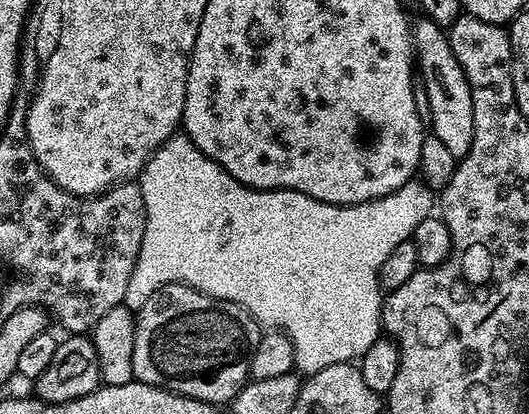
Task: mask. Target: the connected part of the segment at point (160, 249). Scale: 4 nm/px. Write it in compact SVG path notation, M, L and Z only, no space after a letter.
M184 132L174 134L152 154L147 160L147 164L141 169L139 185L143 192L143 204L145 205L145 231L137 263L131 272L131 280L127 280L127 292L123 303L127 309L134 312L141 310L143 304L147 304L147 300L151 300L154 292L160 286L166 286L168 282L186 282L188 286L194 286L196 290L207 296L215 296L219 300L239 304L262 327L270 330L282 330L293 345L293 365L305 376L319 372L331 364L360 360L367 352L367 348L371 348L371 344L375 344L375 340L383 330L381 325L383 291L377 284L379 268L383 264L383 260L387 260L387 256L391 256L394 248L399 248L399 244L412 239L415 228L419 228L419 223L424 218L430 217L435 210L434 191L420 180L410 180L407 184L403 184L403 188L391 192L386 198L376 198L374 202L364 202L354 206L327 204L294 190L252 190L250 186L244 186L242 182L235 180L222 166L215 164L215 160L211 160L204 154Z

